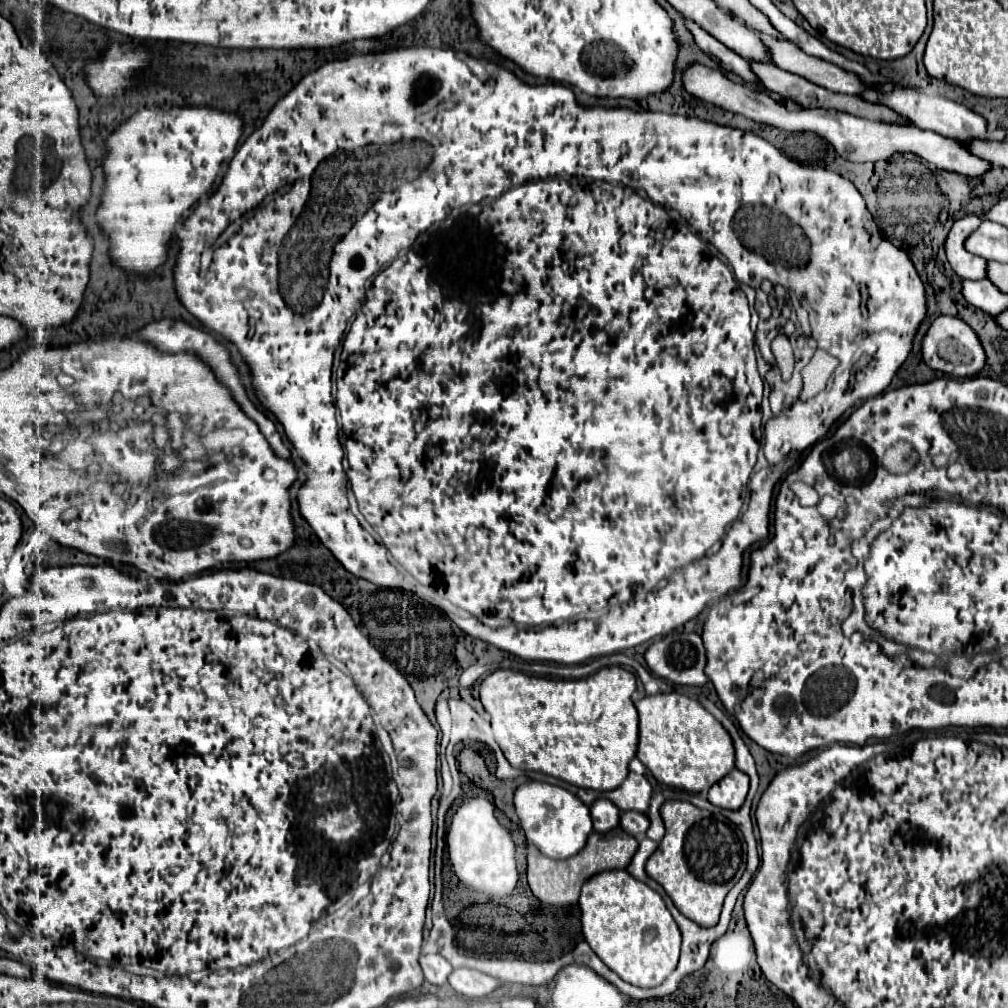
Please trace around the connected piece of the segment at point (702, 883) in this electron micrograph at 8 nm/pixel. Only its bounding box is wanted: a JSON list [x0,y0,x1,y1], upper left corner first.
[645,802,745,926]

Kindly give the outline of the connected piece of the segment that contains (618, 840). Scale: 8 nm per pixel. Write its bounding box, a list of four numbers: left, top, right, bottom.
[527,828,637,906]

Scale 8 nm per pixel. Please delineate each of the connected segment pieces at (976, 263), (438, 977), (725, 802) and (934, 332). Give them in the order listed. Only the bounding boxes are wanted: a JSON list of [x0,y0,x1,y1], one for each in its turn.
[[945,214,987,280],[419,951,453,986],[709,770,749,810],[923,316,987,378]]

